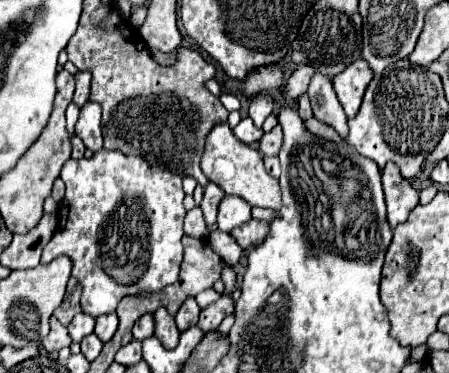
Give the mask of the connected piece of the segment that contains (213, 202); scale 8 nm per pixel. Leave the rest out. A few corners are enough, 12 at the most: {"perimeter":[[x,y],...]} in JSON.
{"perimeter":[[208,184],[202,198],[206,224],[216,224],[224,190]]}

